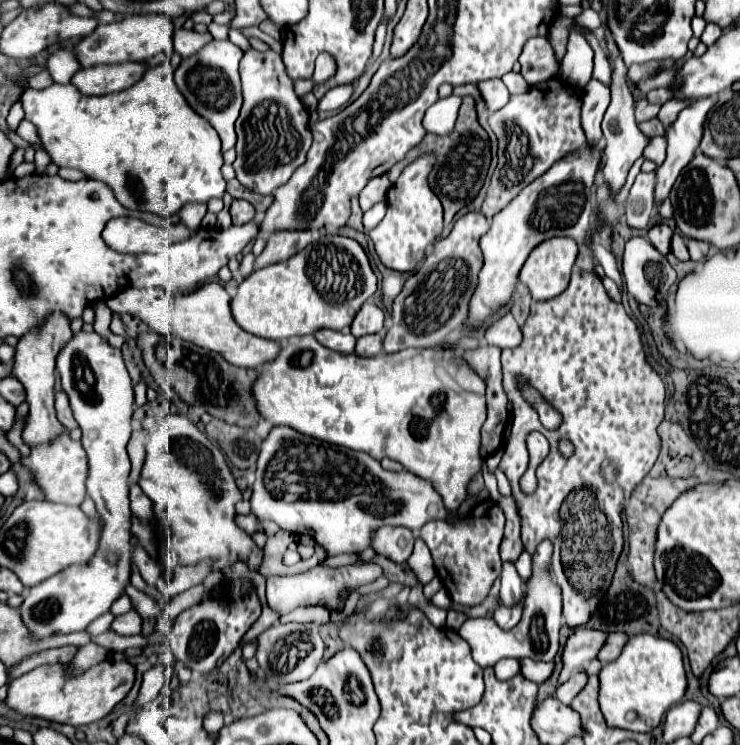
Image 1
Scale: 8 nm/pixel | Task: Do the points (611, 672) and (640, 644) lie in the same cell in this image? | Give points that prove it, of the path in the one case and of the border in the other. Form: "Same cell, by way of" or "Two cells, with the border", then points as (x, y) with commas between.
Same cell, by way of (625, 657)

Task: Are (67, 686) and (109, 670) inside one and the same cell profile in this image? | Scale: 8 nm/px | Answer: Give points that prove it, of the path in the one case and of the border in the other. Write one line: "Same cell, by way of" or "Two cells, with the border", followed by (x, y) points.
Same cell, by way of (91, 686)

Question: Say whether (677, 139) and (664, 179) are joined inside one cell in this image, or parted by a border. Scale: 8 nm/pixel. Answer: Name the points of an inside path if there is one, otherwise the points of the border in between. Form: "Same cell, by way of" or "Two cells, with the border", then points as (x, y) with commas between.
Same cell, by way of (671, 159)

